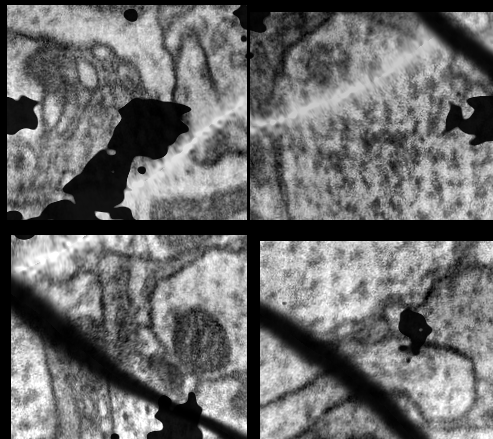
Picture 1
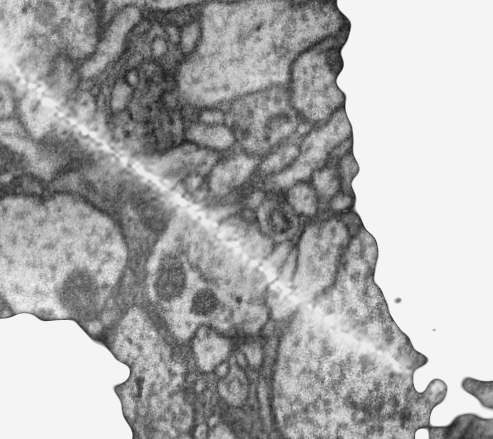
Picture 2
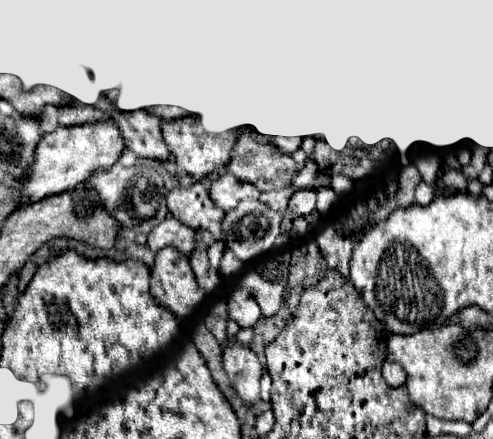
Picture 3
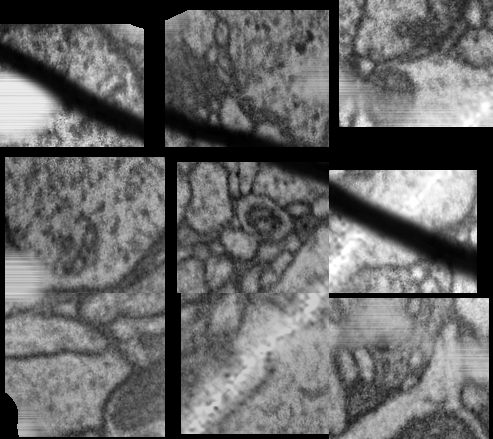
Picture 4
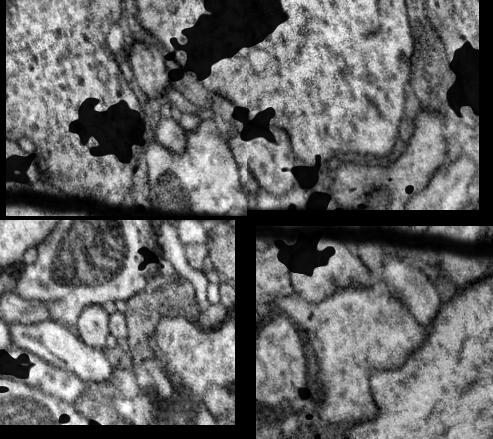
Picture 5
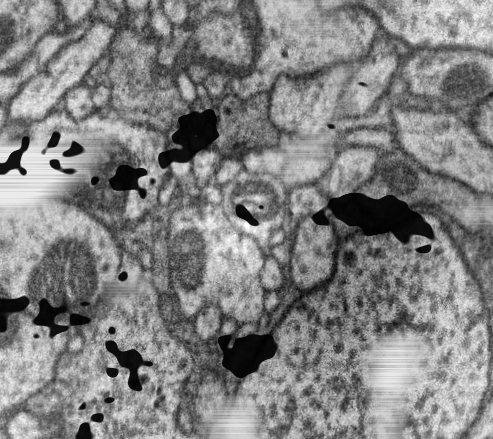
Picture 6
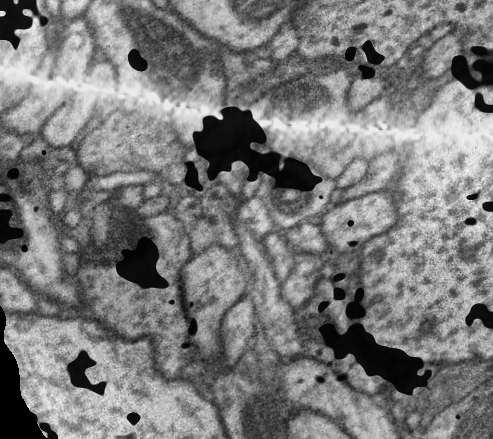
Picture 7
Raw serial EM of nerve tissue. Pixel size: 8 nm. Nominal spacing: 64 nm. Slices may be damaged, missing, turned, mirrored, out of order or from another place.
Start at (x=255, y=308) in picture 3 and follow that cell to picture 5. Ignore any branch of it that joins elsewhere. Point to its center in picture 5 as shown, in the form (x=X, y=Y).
(x=169, y=132)

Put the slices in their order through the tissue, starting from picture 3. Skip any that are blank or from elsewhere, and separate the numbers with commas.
3, 5, 6, 7, 1, 4, 2

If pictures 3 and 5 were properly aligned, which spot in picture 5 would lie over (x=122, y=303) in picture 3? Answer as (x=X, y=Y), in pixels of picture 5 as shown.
(x=313, y=116)

